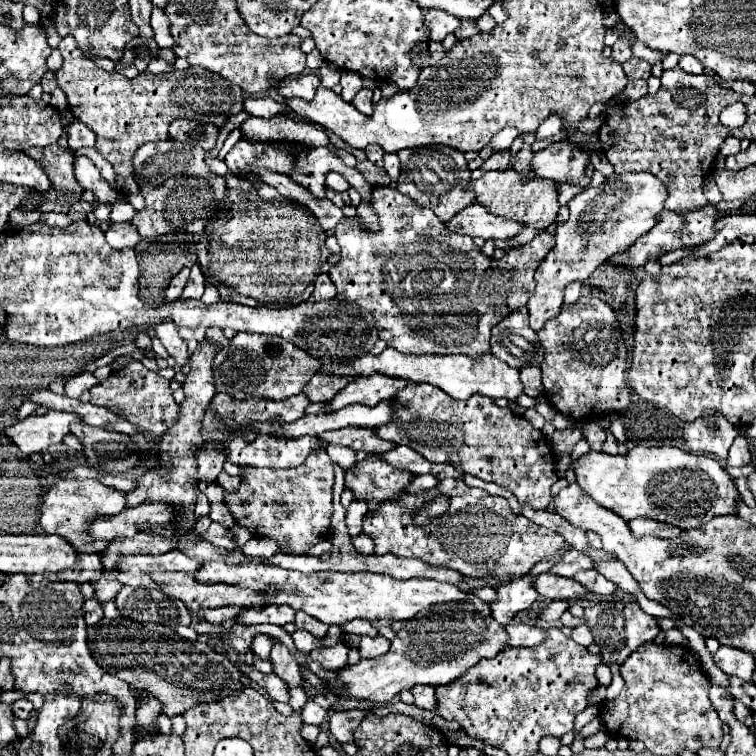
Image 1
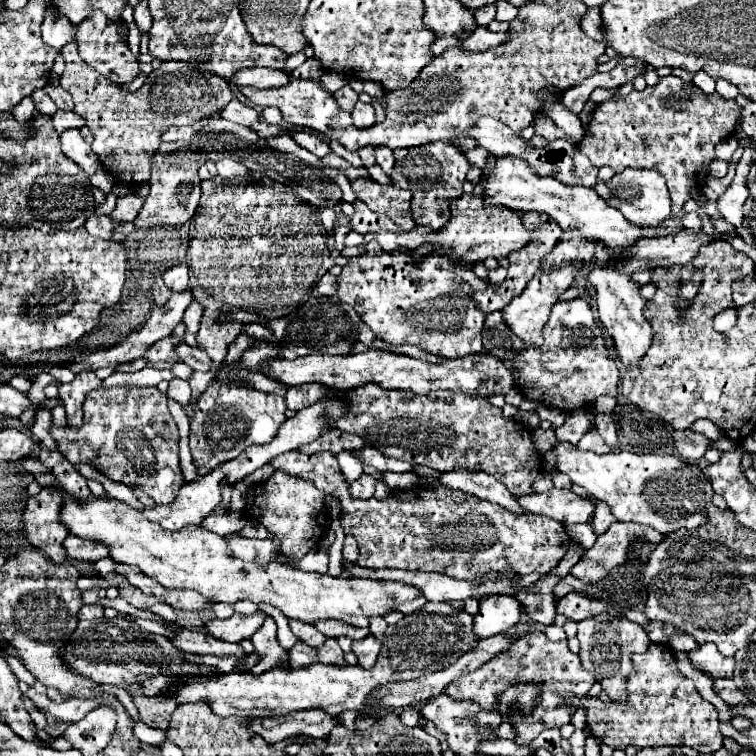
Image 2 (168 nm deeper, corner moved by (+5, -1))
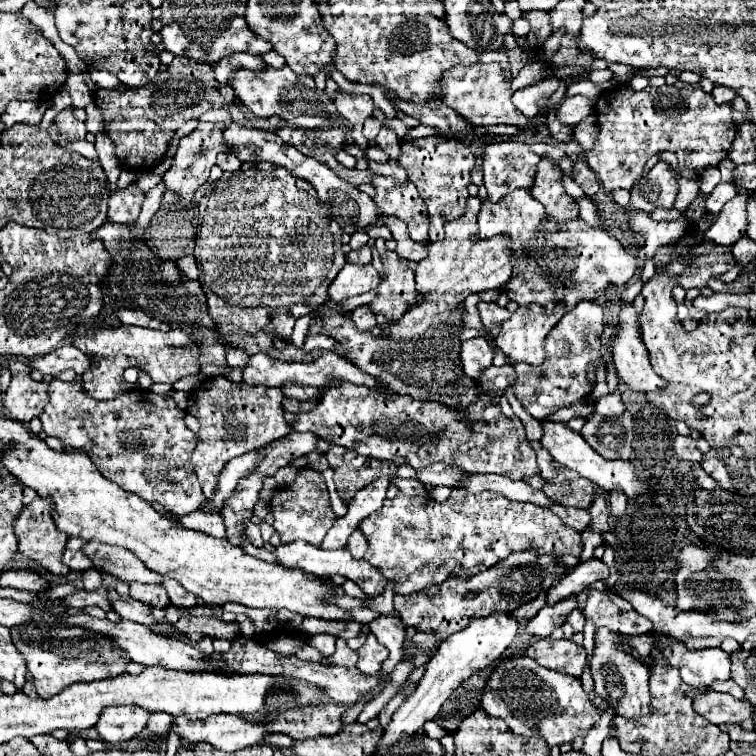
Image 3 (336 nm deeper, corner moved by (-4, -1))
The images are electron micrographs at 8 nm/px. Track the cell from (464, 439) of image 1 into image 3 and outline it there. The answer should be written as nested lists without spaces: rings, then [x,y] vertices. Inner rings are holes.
[[[342,381],[340,387],[326,389],[312,411],[300,413],[296,421],[288,425],[292,431],[310,431],[324,441],[354,449],[360,455],[410,465],[414,469],[442,461],[446,465],[458,465],[466,473],[498,473],[512,481],[540,475],[536,451],[526,439],[524,425],[518,419],[506,419],[500,407],[490,399],[492,397],[482,393],[480,399],[470,405],[466,413],[476,423],[466,425],[460,421],[460,413],[436,401],[416,401],[408,395],[370,391],[364,385]]]

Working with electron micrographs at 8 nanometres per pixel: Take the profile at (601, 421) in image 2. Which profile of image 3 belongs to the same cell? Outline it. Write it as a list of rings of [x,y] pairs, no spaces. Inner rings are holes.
[[[608,393],[608,396],[596,399],[594,409],[596,409],[596,413],[600,413],[600,415],[616,415],[616,417],[618,417],[618,415],[624,413],[626,407],[622,405],[620,393]]]

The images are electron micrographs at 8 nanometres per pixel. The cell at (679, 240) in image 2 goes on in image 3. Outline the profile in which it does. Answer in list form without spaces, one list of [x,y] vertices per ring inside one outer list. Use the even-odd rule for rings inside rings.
[[[516,189],[498,203],[490,199],[482,201],[476,239],[508,235],[512,239],[512,253],[516,253],[516,257],[512,257],[514,273],[510,281],[500,287],[500,293],[506,293],[508,299],[518,305],[544,305],[546,313],[552,313],[556,305],[564,305],[564,311],[570,311],[578,301],[594,301],[608,285],[626,285],[634,277],[636,257],[608,233],[580,221],[580,217],[562,223],[558,231],[546,231],[542,225],[544,219],[544,207],[528,189]]]

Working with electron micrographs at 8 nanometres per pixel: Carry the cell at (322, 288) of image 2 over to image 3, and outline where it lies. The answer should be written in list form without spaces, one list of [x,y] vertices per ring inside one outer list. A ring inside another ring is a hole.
[[[346,263],[342,271],[336,275],[336,279],[332,281],[328,295],[334,301],[344,301],[348,297],[362,295],[370,289],[376,289],[378,283],[380,283],[380,275],[372,265]]]

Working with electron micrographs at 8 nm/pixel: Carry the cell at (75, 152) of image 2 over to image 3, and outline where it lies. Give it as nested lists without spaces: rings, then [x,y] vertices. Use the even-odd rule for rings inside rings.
[[[66,107],[64,111],[60,111],[60,113],[56,115],[54,121],[60,125],[60,129],[62,129],[66,141],[74,141],[74,139],[86,135],[86,127],[84,127],[82,121],[74,119],[74,115],[72,115],[72,107]]]

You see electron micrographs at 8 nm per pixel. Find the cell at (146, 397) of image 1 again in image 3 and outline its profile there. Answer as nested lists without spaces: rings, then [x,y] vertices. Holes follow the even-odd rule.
[[[54,377],[48,383],[48,405],[40,413],[40,421],[46,435],[54,435],[64,445],[84,451],[106,479],[116,481],[122,489],[136,493],[146,501],[168,503],[168,511],[174,515],[188,515],[202,507],[204,493],[190,461],[190,455],[196,447],[196,435],[184,425],[184,415],[186,413],[178,409],[174,399],[166,399],[150,391],[130,391],[112,401],[96,401],[78,391],[78,381],[66,383]]]

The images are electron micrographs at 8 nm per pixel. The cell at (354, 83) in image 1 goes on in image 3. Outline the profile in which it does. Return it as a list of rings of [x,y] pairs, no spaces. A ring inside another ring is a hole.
[[[338,91],[334,103],[340,117],[348,119],[350,123],[364,123],[374,111],[374,103],[370,95],[354,95],[354,93]]]

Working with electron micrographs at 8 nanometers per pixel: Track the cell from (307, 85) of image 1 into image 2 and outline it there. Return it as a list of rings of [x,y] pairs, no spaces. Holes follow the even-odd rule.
[[[251,67],[251,69],[241,69],[235,73],[231,83],[239,87],[255,87],[255,89],[273,89],[273,87],[283,87],[287,85],[289,75],[279,69],[267,69],[267,67]]]

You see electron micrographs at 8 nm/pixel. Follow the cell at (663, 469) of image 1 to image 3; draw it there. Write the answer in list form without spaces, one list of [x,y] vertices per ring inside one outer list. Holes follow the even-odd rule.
[[[542,421],[542,447],[564,467],[568,469],[574,469],[578,471],[582,477],[590,479],[594,485],[598,485],[600,489],[604,491],[614,491],[614,489],[622,489],[628,497],[636,497],[636,495],[646,495],[646,497],[652,497],[646,489],[646,481],[644,479],[638,479],[636,477],[636,469],[630,461],[622,461],[622,459],[616,459],[616,461],[608,461],[604,457],[600,457],[586,441],[580,433],[572,431],[566,423],[556,423],[556,421]]]

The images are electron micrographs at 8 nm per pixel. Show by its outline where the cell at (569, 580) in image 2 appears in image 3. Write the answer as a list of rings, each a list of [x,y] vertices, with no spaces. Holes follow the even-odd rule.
[[[576,597],[564,599],[564,601],[556,603],[554,607],[550,607],[550,605],[542,607],[538,611],[538,615],[526,623],[526,633],[528,635],[534,635],[534,639],[550,637],[552,629],[558,627],[558,625],[562,625],[566,621],[566,615],[572,609],[576,609]]]

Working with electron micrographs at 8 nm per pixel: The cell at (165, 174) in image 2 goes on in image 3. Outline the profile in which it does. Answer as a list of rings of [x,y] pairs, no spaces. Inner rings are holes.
[[[198,123],[198,127],[192,131],[192,135],[184,137],[180,141],[180,153],[176,155],[176,161],[172,165],[172,169],[164,175],[164,183],[168,189],[176,191],[180,195],[180,205],[188,205],[190,199],[194,197],[194,193],[198,191],[198,187],[208,179],[208,173],[216,161],[218,153],[230,153],[230,147],[224,147],[224,129],[228,129],[228,125],[222,123]],[[196,133],[200,139],[196,139]],[[222,149],[222,151],[220,151]]]

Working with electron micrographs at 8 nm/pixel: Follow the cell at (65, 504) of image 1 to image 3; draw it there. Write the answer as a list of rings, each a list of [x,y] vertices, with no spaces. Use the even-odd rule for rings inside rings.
[[[36,497],[30,505],[22,507],[22,511],[14,523],[14,533],[18,537],[18,551],[24,557],[28,557],[30,561],[34,561],[38,565],[38,569],[44,569],[44,571],[54,573],[54,575],[66,575],[70,571],[66,565],[60,563],[68,535],[60,533],[60,529],[56,527],[56,523],[52,519],[52,501],[50,499]]]

